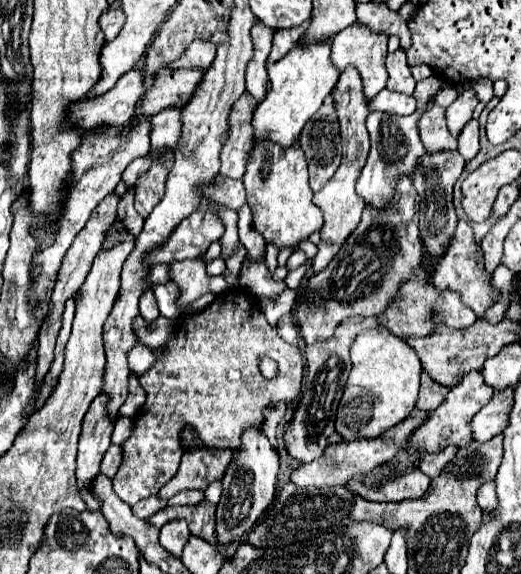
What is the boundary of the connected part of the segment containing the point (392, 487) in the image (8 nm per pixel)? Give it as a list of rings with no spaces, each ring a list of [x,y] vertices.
[[[419,469],[407,471],[403,477],[397,477],[393,481],[383,483],[379,489],[365,487],[361,479],[349,481],[347,487],[353,489],[353,493],[361,495],[367,501],[405,501],[405,499],[419,499],[425,495],[429,487],[429,477],[421,473]]]

